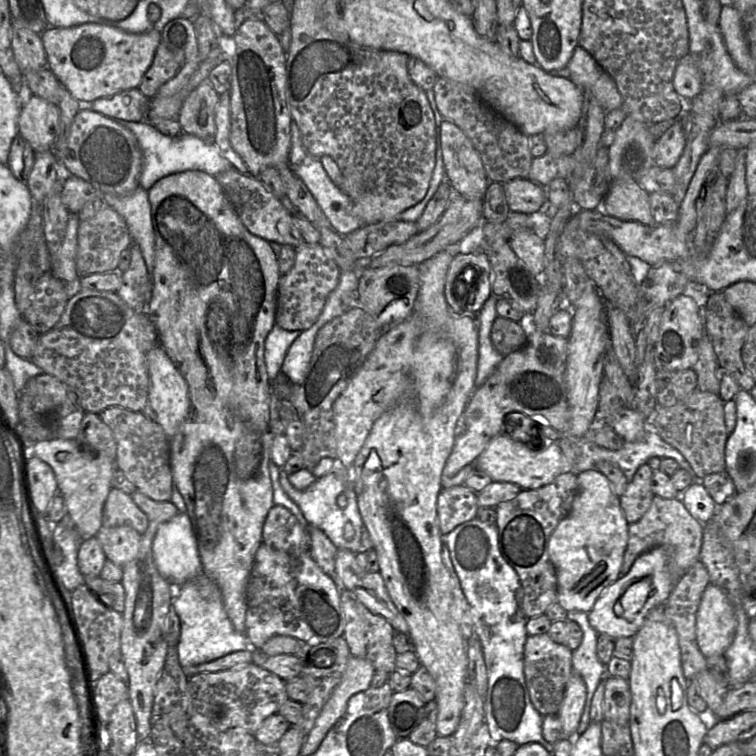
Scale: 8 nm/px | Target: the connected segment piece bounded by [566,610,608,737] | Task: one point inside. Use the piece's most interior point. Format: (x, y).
(585, 662)

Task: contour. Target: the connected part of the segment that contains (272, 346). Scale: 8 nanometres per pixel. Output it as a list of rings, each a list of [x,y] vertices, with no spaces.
[[[276,323],[265,339],[265,364],[270,381],[281,371],[286,353],[302,331],[288,331]]]

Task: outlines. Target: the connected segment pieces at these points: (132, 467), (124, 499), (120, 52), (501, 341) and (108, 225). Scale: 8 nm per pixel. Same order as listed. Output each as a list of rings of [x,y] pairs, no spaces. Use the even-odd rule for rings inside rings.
[[[120,406],[104,409],[99,413],[99,417],[114,436],[117,445],[116,468],[123,471],[142,494],[155,501],[170,501],[173,488],[170,439],[163,428],[142,412],[134,412]]]
[[[111,487],[102,513],[102,527],[130,526],[142,535],[148,527],[147,516],[131,496]]]
[[[86,23],[69,28],[48,27],[41,40],[47,67],[82,108],[98,98],[138,88],[162,41],[162,31],[153,28],[134,34],[112,26]]]
[[[498,316],[491,328],[491,341],[495,349],[505,357],[527,343],[528,331],[526,325]]]
[[[106,206],[93,217],[79,221],[77,230],[76,271],[79,277],[94,273],[118,271],[122,251],[133,243],[124,219],[112,207]]]

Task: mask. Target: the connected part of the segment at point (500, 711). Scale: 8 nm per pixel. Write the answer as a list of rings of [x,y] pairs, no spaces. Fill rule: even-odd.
[[[471,519],[443,536],[443,543],[450,551],[454,569],[471,608],[474,635],[483,649],[488,679],[484,712],[491,742],[498,744],[502,740],[510,740],[519,746],[539,743],[553,753],[553,746],[542,736],[543,716],[532,705],[524,678],[528,618],[523,610],[523,590],[516,571],[500,552],[496,525]]]

